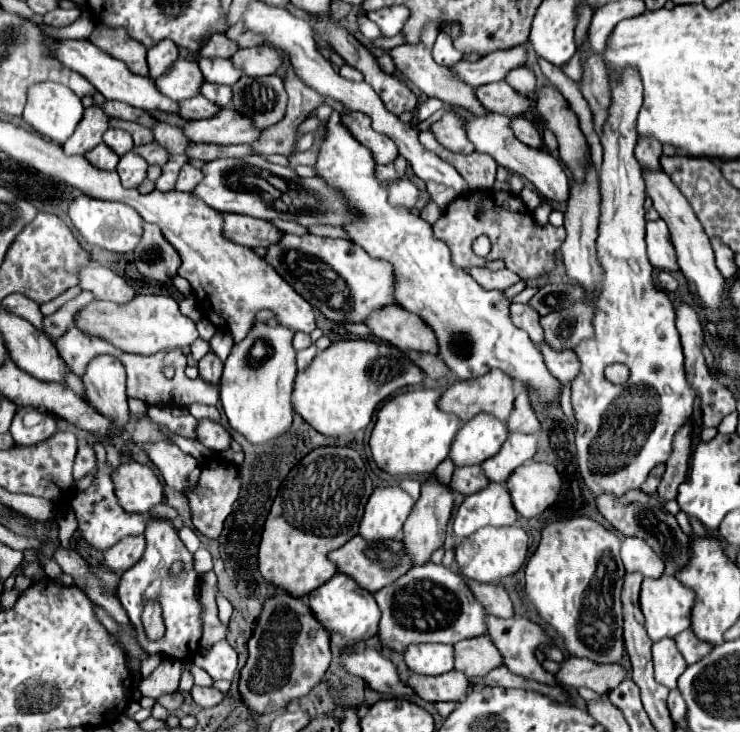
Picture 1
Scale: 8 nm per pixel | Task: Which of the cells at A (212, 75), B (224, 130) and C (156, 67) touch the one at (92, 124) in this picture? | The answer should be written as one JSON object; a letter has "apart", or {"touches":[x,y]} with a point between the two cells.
{"A":"apart","B":"apart","C":"apart"}

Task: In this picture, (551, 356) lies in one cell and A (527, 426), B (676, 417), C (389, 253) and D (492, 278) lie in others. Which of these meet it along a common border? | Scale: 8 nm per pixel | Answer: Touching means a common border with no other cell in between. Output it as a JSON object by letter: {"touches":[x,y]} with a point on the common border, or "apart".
{"A":"apart","B":{"touches":[580,365]},"C":{"touches":[547,367]},"D":"apart"}

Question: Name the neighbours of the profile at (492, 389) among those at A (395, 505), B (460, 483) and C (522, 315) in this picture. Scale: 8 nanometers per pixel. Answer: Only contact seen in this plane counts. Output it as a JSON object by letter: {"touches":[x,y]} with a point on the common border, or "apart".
{"A":"apart","B":"apart","C":"apart"}

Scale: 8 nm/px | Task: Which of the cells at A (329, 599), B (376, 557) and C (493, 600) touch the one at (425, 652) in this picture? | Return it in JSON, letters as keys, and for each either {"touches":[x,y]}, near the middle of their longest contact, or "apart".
{"A":"apart","B":"apart","C":"apart"}

